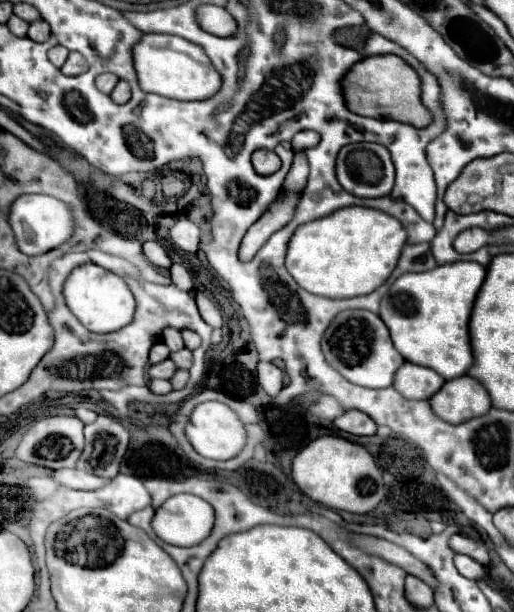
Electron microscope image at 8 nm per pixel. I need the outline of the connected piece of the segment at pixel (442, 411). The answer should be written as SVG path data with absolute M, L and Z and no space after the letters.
M463 375L447 381L433 397L429 397L429 405L439 419L457 425L485 415L491 409L491 399L475 379Z

